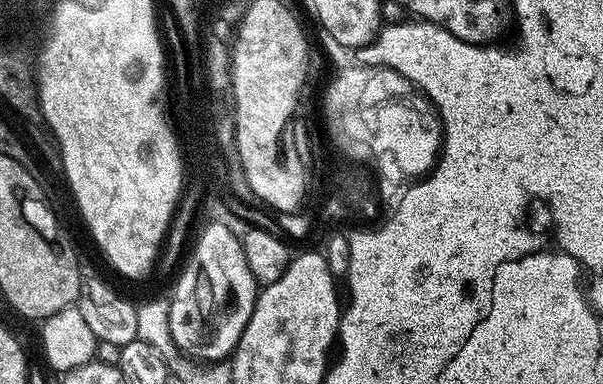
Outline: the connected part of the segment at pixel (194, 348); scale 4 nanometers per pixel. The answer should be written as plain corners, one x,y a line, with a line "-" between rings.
213,220
198,236
193,251
188,251
176,275
177,287
169,298
169,323
175,344
190,358
209,364
228,359
236,350
259,293
255,276
251,276
251,268
247,268
241,238
233,235
232,228
232,225

